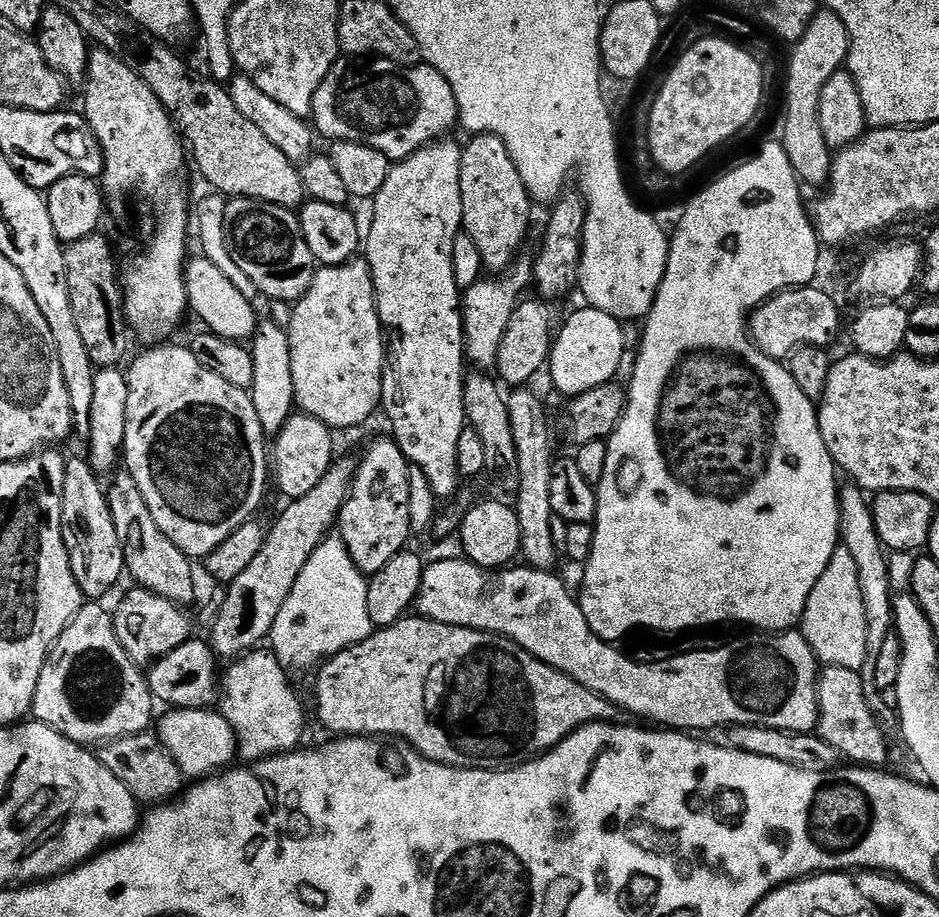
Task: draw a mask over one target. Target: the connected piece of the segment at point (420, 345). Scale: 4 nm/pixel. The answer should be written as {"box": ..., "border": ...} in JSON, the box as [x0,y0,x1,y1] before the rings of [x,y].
{"box":[362,138,466,498],"border":[[[441,138],[434,144],[427,144],[426,147],[418,149],[412,156],[393,163],[389,170],[386,182],[378,190],[376,196],[371,201],[372,205],[372,225],[366,228],[366,243],[362,252],[368,262],[368,269],[372,272],[372,281],[376,291],[376,309],[380,315],[380,327],[384,329],[386,337],[386,360],[390,365],[390,376],[396,381],[389,383],[385,387],[382,397],[382,412],[388,415],[388,420],[392,423],[390,435],[398,442],[402,454],[407,458],[409,465],[418,468],[426,474],[426,480],[434,490],[438,498],[452,496],[460,488],[462,477],[458,470],[458,440],[462,438],[462,430],[466,426],[464,419],[464,377],[466,375],[466,353],[464,350],[464,318],[462,315],[462,289],[454,282],[454,238],[462,230],[464,219],[462,218],[462,190],[460,189],[460,154],[462,148],[455,144],[452,138]]]}

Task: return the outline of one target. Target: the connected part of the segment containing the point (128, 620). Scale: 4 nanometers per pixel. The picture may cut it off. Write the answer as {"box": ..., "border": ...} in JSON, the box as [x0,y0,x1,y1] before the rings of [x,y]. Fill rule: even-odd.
{"box":[112,586,193,666],"border":[[[139,586],[124,596],[124,601],[114,608],[112,621],[118,634],[118,642],[122,642],[122,650],[137,666],[151,666],[161,660],[170,650],[178,650],[186,641],[193,639],[192,620],[179,604],[170,602],[158,594]]]}

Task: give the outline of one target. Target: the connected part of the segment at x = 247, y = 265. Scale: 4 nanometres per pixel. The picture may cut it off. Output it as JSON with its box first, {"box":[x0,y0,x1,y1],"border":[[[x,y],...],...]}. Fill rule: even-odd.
{"box":[224,199,318,302],"border":[[[229,199],[224,229],[230,258],[254,282],[257,293],[265,292],[265,297],[273,300],[295,302],[310,290],[318,265],[310,246],[306,246],[306,238],[302,238],[300,217],[295,211],[258,199]]]}

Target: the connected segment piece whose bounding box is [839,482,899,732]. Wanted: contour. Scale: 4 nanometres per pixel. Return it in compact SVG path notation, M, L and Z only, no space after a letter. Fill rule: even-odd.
M848 482L839 489L840 518L839 530L841 545L849 550L850 556L858 567L859 589L862 590L863 609L866 610L867 622L867 662L861 668L863 678L863 694L866 695L867 705L875 714L876 721L885 732L894 732L899 729L899 715L896 710L886 706L884 695L877 688L876 668L879 651L882 650L886 638L892 634L894 621L892 618L893 592L890 592L890 568L886 558L887 553L877 536L876 523L867 495L863 489Z

